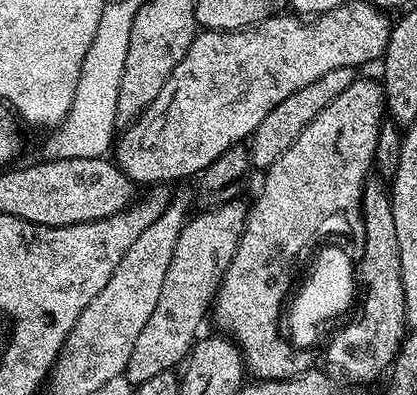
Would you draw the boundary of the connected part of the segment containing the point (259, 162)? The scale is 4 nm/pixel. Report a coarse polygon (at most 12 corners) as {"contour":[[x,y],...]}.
{"contour":[[334,68],[286,96],[252,133],[260,172],[298,140],[306,124],[355,82]]}

